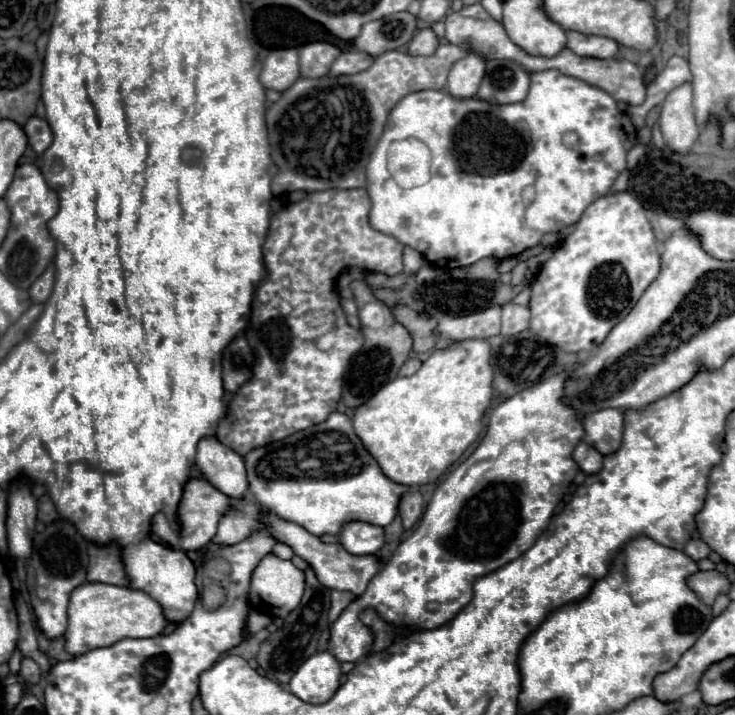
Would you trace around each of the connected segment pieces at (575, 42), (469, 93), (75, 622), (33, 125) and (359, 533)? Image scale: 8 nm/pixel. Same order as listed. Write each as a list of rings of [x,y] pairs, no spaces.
[[[567,31],[567,47],[583,57],[613,57],[617,53],[617,43],[601,35],[583,35],[577,31]]]
[[[469,53],[465,59],[457,61],[449,71],[447,93],[455,99],[475,97],[483,75],[485,75],[485,61],[479,55]]]
[[[85,583],[71,593],[69,627],[65,633],[65,649],[71,655],[83,655],[97,647],[109,647],[121,639],[157,637],[167,625],[163,607],[145,591],[133,587]]]
[[[31,117],[27,121],[25,135],[27,135],[27,141],[29,141],[29,145],[33,147],[33,151],[37,155],[41,155],[51,145],[51,141],[53,141],[49,123],[45,119],[39,119],[39,117]]]
[[[349,521],[341,527],[339,541],[353,555],[373,555],[383,547],[385,537],[383,537],[383,529],[377,525]]]

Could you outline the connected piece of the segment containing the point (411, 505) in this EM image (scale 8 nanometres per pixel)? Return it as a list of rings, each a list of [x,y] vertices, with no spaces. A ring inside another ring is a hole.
[[[417,489],[415,491],[405,491],[401,495],[401,501],[399,501],[399,515],[403,519],[403,527],[411,529],[413,523],[421,517],[421,513],[423,513],[421,493]]]

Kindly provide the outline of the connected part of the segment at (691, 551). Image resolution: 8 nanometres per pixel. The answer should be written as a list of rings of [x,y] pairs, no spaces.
[[[691,539],[687,545],[685,545],[685,555],[689,555],[691,559],[695,559],[695,561],[699,561],[699,559],[705,559],[709,553],[711,553],[711,549],[701,541],[701,539]]]

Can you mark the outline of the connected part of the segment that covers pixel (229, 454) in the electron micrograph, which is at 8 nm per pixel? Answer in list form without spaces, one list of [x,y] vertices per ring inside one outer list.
[[[203,437],[197,443],[195,467],[213,487],[217,487],[231,499],[243,497],[249,489],[241,455],[221,445],[217,437]]]

